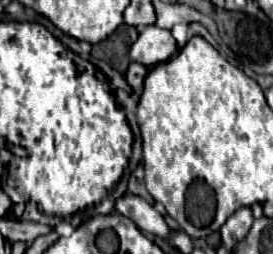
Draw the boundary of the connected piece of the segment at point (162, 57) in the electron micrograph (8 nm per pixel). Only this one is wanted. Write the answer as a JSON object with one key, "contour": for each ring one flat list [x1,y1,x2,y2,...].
{"contour":[[146,26,138,40,130,46,130,58,134,62,144,64,146,68,166,62,176,50,176,40,168,30,162,30,158,26]]}

